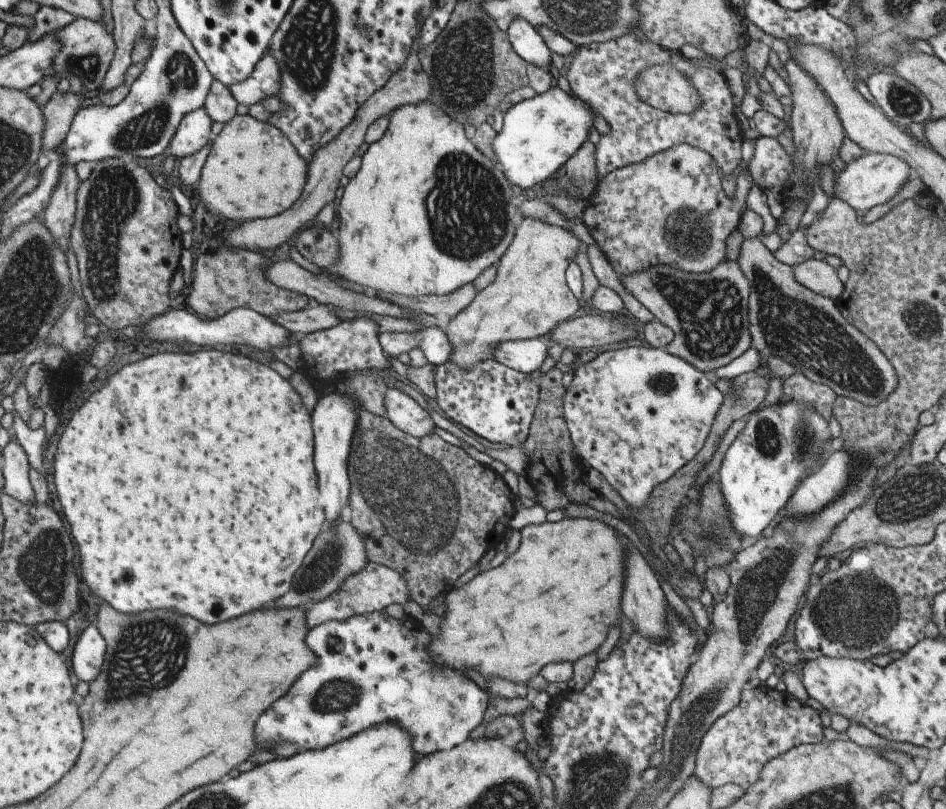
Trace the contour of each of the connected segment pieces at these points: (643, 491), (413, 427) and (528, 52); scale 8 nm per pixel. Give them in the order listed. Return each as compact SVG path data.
M634 345L605 351L585 364L576 364L573 378L564 389L562 409L573 450L577 450L582 465L597 470L627 506L641 512L651 489L701 450L722 400L710 376L682 358L664 349Z
M387 387L383 394L383 408L385 408L384 417L405 434L423 438L434 432L435 424L427 410L423 410L413 399L397 388Z
M515 16L506 30L509 44L526 64L548 71L551 66L550 50L537 31L523 18Z

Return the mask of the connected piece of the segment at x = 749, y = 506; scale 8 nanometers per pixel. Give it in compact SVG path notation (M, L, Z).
M777 401L750 413L715 475L731 526L747 538L762 534L780 516L799 482L823 466L834 451L828 421L807 404Z

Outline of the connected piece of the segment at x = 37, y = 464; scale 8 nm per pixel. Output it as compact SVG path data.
M12 409L13 422L10 431L14 434L15 439L25 452L28 465L35 469L43 478L46 473L43 469L41 450L42 444L45 440L45 431L43 426L37 429L30 429L19 418L17 412Z

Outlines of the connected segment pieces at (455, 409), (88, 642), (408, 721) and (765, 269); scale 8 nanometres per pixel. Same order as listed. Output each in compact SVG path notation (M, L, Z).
M493 359L481 360L477 364L471 364L471 368L465 368L465 370L446 361L436 366L433 380L436 390L435 404L443 410L445 418L465 426L473 434L477 434L489 442L495 442L495 444L519 446L525 442L535 406L539 402L539 382L531 380L529 373L517 372Z
M95 623L89 624L79 634L71 656L71 668L75 676L83 682L93 682L95 676L99 674L101 662L103 662L103 652L105 643L99 634Z
M373 611L363 615L349 616L339 621L329 620L309 629L303 642L305 642L305 646L315 654L315 664L313 664L309 670L305 670L303 674L297 676L297 680L295 680L295 682L291 684L291 688L285 692L283 704L277 700L277 704L271 704L271 708L269 708L267 712L263 712L263 716L261 716L263 720L257 720L257 722L255 722L255 726L253 726L253 736L255 736L255 746L257 746L257 750L269 752L271 746L281 744L281 742L293 744L293 746L297 748L297 753L305 750L321 750L321 748L325 748L327 744L335 744L335 742L345 740L345 738L349 738L349 736L353 736L353 734L357 734L357 732L361 732L361 730L367 730L367 728L371 726L377 726L377 724L385 724L385 722L387 722L387 724L397 724L398 728L403 728L403 730L409 734L409 738L411 738L411 748L413 748L415 752L419 752L419 754L431 754L431 752L437 752L437 750L449 750L449 748L461 744L465 738L468 738L471 730L483 720L482 716L488 704L488 694L502 699L533 697L531 690L529 690L523 682L513 684L513 682L509 682L509 680L485 680L487 686L485 687L485 692L483 692L483 690L479 690L471 680L459 676L457 672L447 672L445 668L443 668L443 672L441 672L441 668L435 668L435 664L431 664L431 660L429 660L427 654L423 652L423 646L429 644L429 633L421 626L420 622L409 616L402 621L384 615L381 611Z
M756 237L751 240L741 240L737 264L750 285L747 307L749 336L753 348L759 352L761 358L779 356L799 370L807 380L823 384L837 396L856 400L859 404L877 406L881 400L889 398L895 392L897 374L885 354L845 319L833 300L815 294L803 288L799 282L795 282L791 272L793 268L782 261L775 260L771 252Z

